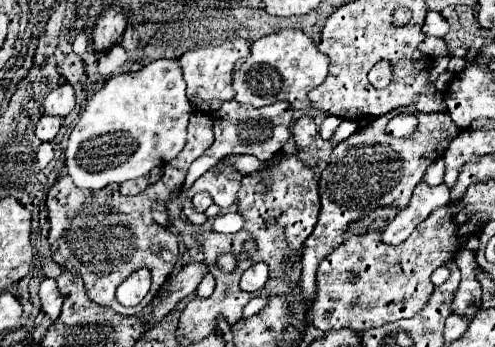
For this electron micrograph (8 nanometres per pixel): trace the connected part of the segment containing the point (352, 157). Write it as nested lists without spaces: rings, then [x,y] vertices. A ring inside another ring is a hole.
[[[414,106],[399,107],[392,110],[392,113],[376,117],[370,123],[370,127],[358,129],[354,135],[340,141],[332,149],[330,163],[320,175],[320,199],[322,199],[320,217],[312,235],[304,241],[300,249],[302,275],[298,285],[306,309],[310,309],[312,301],[316,299],[318,265],[344,241],[342,235],[346,233],[348,225],[370,215],[378,207],[406,209],[414,187],[422,181],[422,175],[426,173],[426,167],[444,155],[444,149],[456,135],[458,127],[448,115],[424,115],[418,113]],[[400,113],[414,114],[420,121],[418,129],[408,139],[392,139],[392,135],[384,131],[386,123]]]

